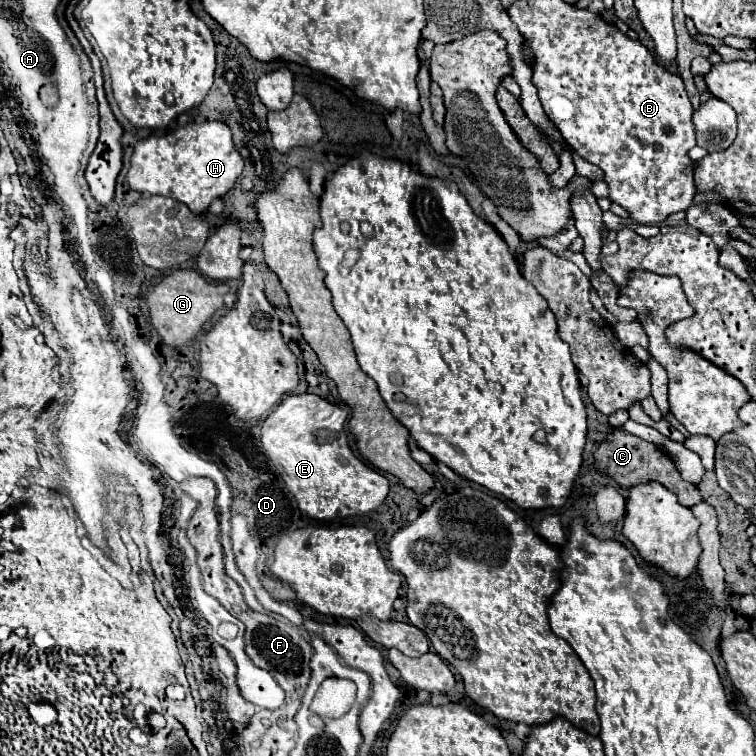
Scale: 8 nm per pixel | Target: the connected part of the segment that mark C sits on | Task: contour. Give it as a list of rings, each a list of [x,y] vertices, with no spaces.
[[[613,429],[605,439],[603,443],[597,447],[595,451],[595,469],[605,475],[605,477],[611,477],[613,481],[617,481],[621,487],[629,489],[637,483],[649,483],[649,481],[657,481],[661,483],[665,489],[669,489],[671,493],[677,495],[679,503],[683,507],[693,507],[701,501],[701,495],[699,495],[699,489],[687,481],[681,479],[673,459],[661,451],[657,445],[649,443],[649,441],[643,441],[641,437],[635,437],[631,433],[627,433],[625,429]]]

